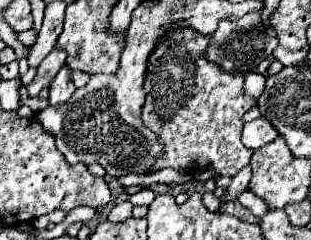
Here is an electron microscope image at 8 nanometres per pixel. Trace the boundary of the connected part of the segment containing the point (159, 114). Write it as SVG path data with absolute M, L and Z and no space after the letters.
M174 28L160 38L148 58L142 120L164 144L164 152L148 172L162 168L184 172L212 168L218 176L234 176L250 162L252 150L242 144L240 134L244 126L242 116L256 100L244 96L244 72L224 72L224 68L206 60L204 48L210 38L210 34L200 36L192 28Z

